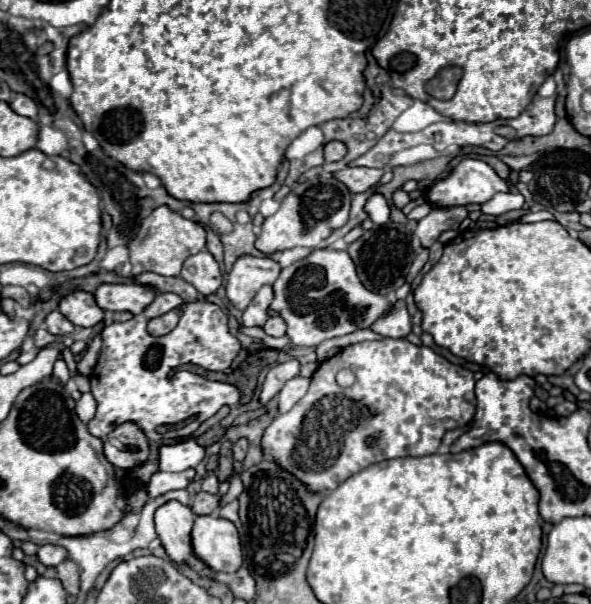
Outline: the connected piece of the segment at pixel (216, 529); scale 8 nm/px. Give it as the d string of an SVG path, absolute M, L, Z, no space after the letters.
M198 516L192 528L192 548L196 558L214 572L236 572L242 566L238 530L230 520Z

